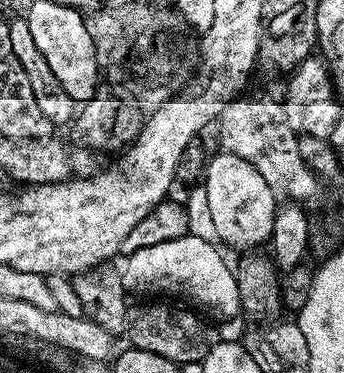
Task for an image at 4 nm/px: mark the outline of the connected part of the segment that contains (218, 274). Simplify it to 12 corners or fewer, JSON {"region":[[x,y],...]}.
{"region":[[190,234],[126,256],[123,288],[231,319],[232,264]]}

